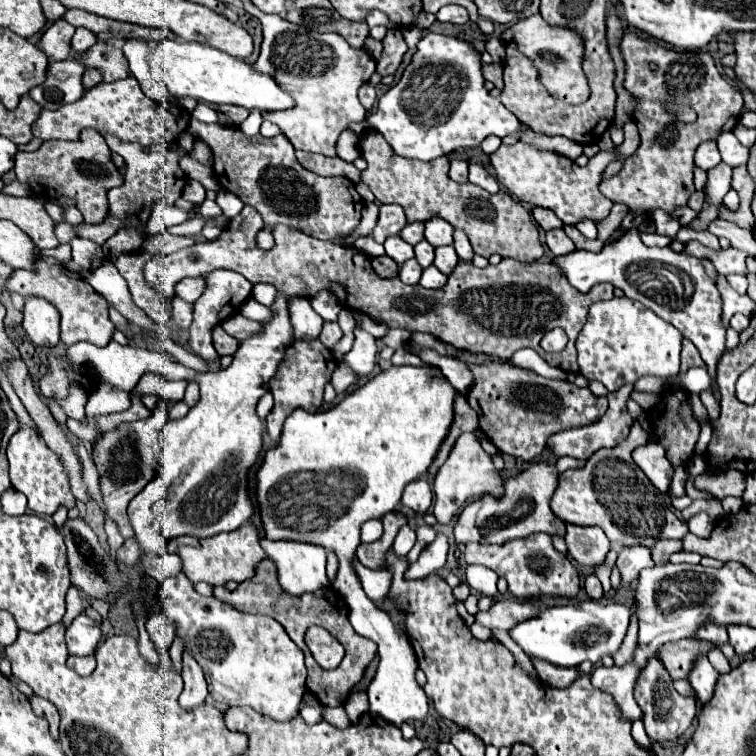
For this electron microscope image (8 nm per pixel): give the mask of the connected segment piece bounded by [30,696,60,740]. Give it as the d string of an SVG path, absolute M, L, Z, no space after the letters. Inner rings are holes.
M32 696L32 698L30 698L30 702L32 702L34 712L36 712L38 716L42 716L42 718L46 718L46 720L50 722L50 732L52 732L52 736L58 740L60 714L58 714L56 706L54 706L52 702L48 702L48 700L44 700L44 698L40 698L40 696Z

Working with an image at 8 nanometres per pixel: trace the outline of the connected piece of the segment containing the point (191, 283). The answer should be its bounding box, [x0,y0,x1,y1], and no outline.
[176,276,206,302]

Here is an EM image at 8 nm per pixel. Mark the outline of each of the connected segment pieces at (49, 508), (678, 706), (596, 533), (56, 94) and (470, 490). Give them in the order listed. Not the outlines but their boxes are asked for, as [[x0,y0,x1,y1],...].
[[8,426,76,516],[636,658,696,744],[566,526,610,566],[30,58,84,110],[434,434,504,524]]

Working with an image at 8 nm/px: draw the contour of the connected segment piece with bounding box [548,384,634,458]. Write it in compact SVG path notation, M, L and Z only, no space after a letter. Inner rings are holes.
M624 384L616 394L608 394L608 400L610 400L610 406L606 410L606 414L594 422L592 426L582 426L582 428L576 428L576 430L564 430L560 434L554 434L548 442L548 446L558 454L558 456L572 456L572 458L590 458L596 450L600 448L612 448L616 444L620 444L632 424L634 424L634 418L628 414L628 408L626 408L626 400L630 398L630 392L634 390L634 384Z

